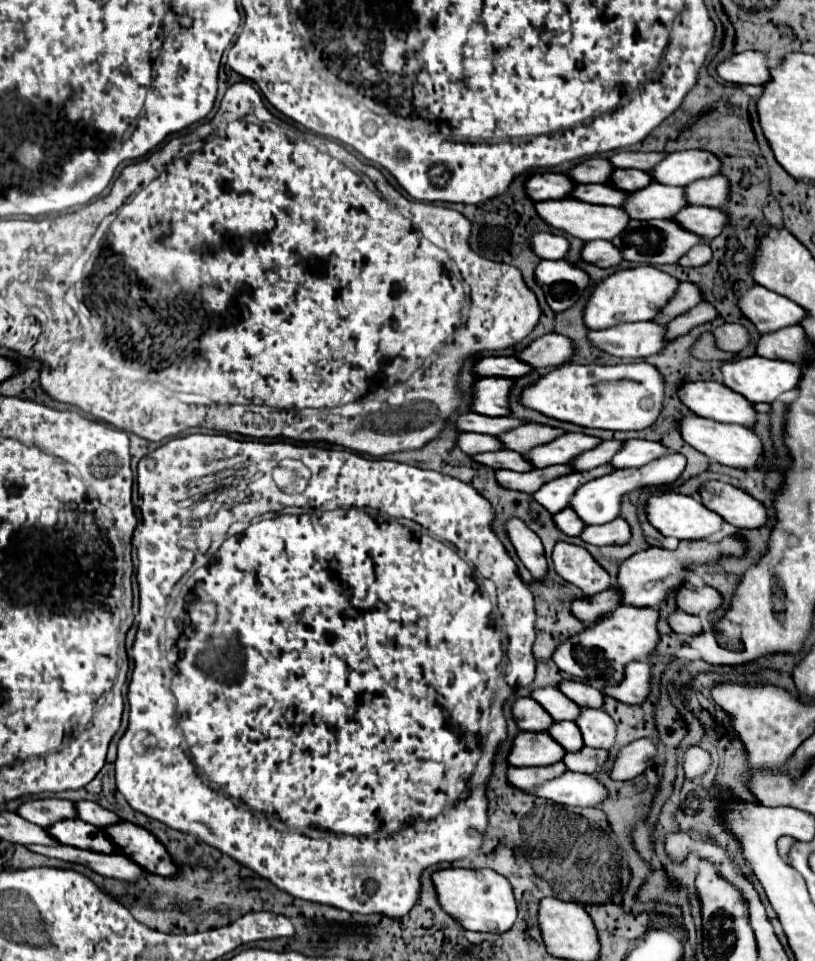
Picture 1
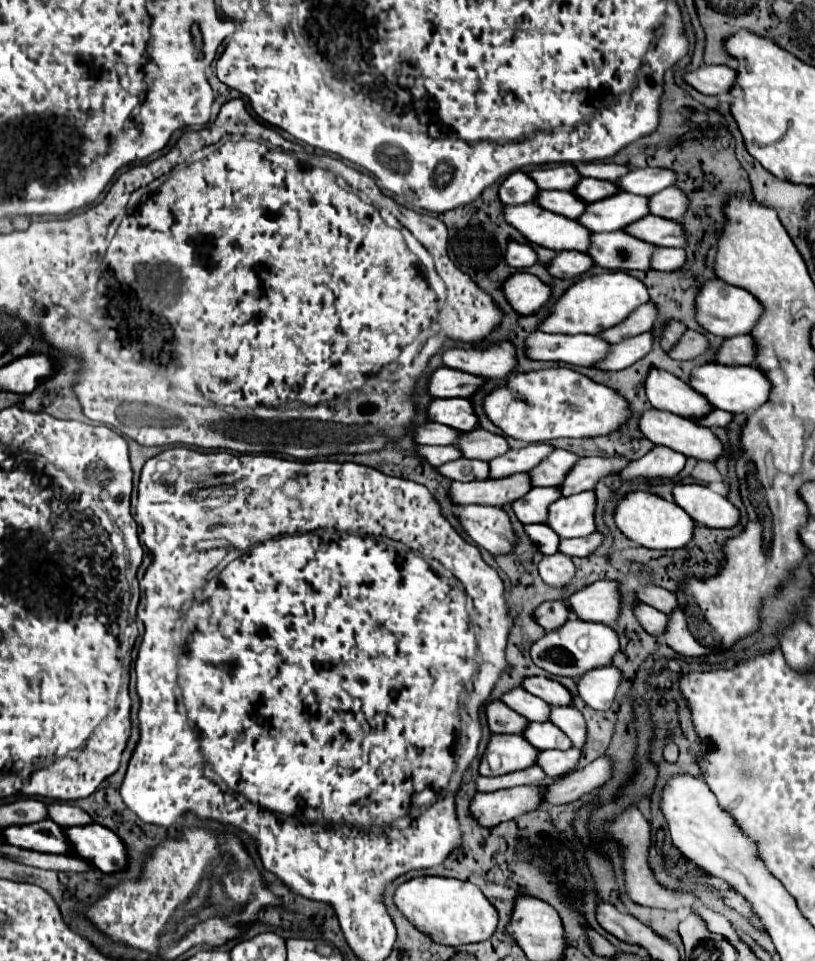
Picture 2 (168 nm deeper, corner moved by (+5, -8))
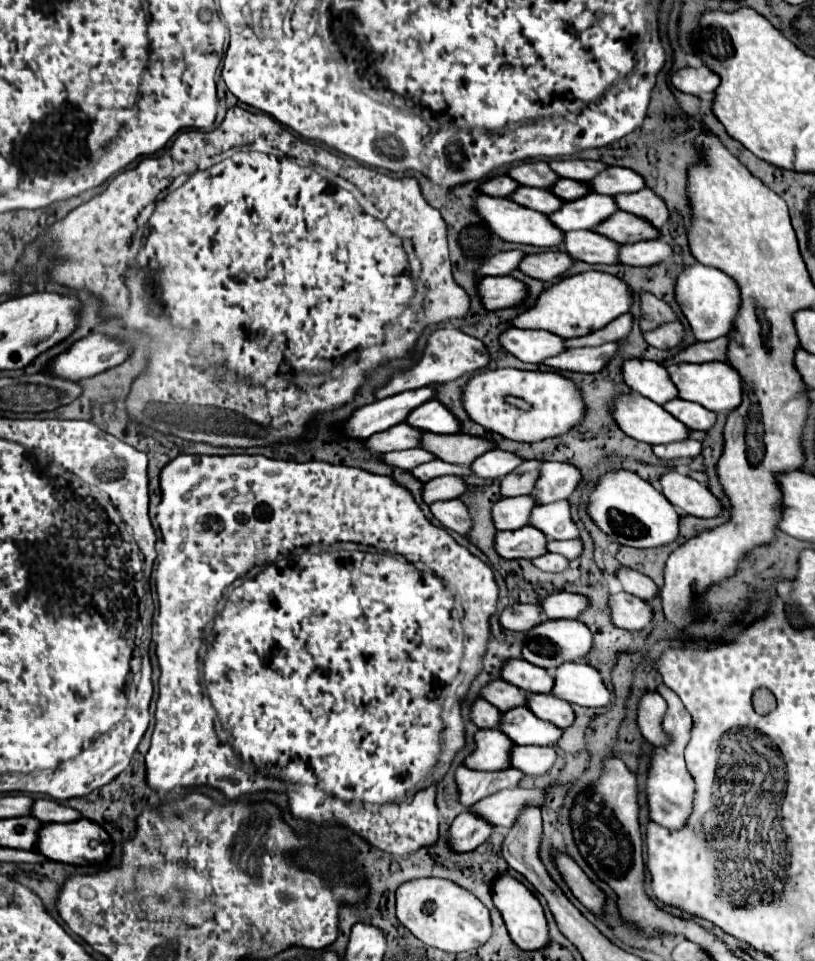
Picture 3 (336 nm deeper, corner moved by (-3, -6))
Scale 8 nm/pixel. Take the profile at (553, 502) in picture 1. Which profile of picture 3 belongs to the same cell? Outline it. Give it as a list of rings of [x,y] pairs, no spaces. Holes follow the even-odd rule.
[[[534,496],[500,498],[492,510],[494,526],[498,530],[518,530],[530,524],[530,512],[534,506],[540,506],[538,500],[534,500]]]

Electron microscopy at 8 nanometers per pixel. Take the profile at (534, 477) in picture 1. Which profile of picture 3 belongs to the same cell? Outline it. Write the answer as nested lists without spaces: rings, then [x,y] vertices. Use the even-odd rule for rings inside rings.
[[[440,476],[424,484],[424,502],[434,504],[454,500],[462,496],[462,492],[470,492],[470,488],[466,488],[466,482],[460,476]]]

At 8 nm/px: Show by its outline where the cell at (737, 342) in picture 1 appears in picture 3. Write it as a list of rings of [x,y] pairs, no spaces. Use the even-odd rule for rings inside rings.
[[[672,322],[672,324],[662,324],[660,328],[652,330],[652,332],[644,332],[644,338],[648,344],[652,344],[654,348],[660,350],[674,350],[684,342],[686,330],[680,322]]]

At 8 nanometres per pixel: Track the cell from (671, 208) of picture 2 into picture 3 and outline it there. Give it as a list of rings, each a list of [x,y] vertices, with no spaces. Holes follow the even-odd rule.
[[[644,188],[640,192],[632,192],[632,194],[618,194],[616,204],[620,210],[626,210],[630,214],[646,218],[656,228],[662,228],[670,216],[666,202],[662,198],[658,198],[658,194],[650,188]]]

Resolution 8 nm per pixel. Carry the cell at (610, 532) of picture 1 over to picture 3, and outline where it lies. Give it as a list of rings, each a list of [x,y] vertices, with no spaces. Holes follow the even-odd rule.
[[[552,540],[550,544],[548,544],[548,552],[558,552],[558,554],[562,554],[562,556],[566,556],[566,558],[578,558],[580,554],[582,554],[582,548],[584,548],[584,544],[582,544],[582,540]]]

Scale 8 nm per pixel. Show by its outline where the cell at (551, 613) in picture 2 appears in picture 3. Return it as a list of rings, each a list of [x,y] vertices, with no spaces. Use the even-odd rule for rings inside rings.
[[[512,604],[500,614],[500,624],[508,630],[530,630],[534,624],[542,624],[542,608],[538,604]]]

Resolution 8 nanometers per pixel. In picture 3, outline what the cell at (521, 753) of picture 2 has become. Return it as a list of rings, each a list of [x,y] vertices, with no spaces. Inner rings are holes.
[[[498,728],[476,732],[476,750],[466,758],[466,766],[474,770],[506,770],[510,768],[510,752],[516,744]]]

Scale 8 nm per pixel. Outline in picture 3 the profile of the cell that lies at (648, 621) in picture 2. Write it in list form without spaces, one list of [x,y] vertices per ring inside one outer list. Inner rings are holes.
[[[626,592],[610,596],[610,608],[612,608],[612,622],[618,628],[644,630],[650,628],[654,620],[654,612],[650,604]]]

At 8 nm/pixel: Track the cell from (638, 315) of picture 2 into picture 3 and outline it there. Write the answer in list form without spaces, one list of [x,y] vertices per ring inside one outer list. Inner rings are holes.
[[[622,314],[618,320],[612,320],[606,328],[600,328],[598,332],[590,332],[582,338],[566,340],[566,346],[602,346],[606,342],[620,342],[624,340],[632,330],[632,314]]]

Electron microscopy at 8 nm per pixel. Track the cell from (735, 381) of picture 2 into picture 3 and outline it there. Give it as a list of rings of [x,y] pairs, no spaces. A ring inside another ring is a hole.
[[[706,362],[706,364],[682,364],[678,372],[672,374],[672,382],[678,386],[680,398],[696,402],[712,412],[732,412],[742,402],[742,376],[730,368],[726,362]]]

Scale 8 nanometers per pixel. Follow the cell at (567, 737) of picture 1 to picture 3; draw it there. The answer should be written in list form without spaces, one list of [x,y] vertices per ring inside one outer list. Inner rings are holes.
[[[512,708],[504,712],[500,730],[510,736],[516,744],[552,746],[562,738],[562,728],[552,722],[540,720],[528,708]]]

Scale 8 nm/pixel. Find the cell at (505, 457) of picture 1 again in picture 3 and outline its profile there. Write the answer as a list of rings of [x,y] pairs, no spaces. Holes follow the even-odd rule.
[[[432,460],[426,464],[420,464],[412,470],[412,474],[416,478],[420,478],[422,482],[428,482],[432,478],[438,476],[446,476],[446,474],[458,474],[458,476],[474,476],[474,472],[470,472],[470,466],[460,466],[460,464],[444,464],[442,460]]]

